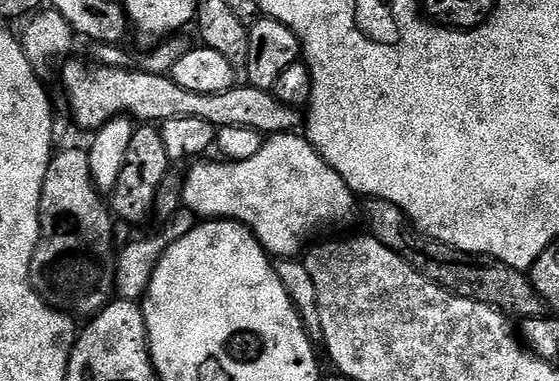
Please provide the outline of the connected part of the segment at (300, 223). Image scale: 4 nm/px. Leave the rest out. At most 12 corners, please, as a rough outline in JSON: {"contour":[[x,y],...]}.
{"contour":[[297,132],[185,170],[183,206],[297,258],[356,195]]}

